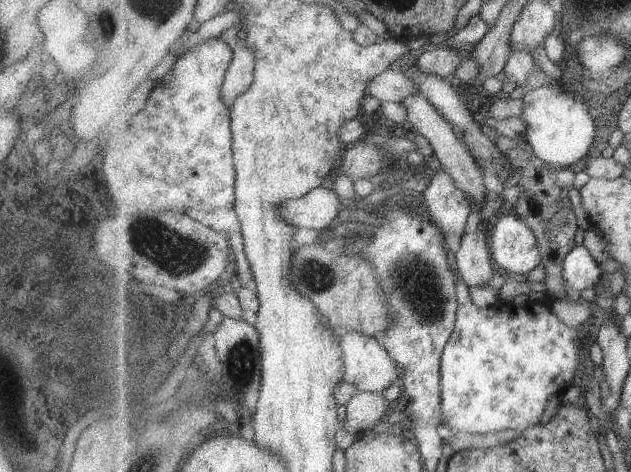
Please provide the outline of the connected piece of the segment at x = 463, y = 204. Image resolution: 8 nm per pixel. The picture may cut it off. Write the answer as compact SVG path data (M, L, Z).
M444 166L438 170L420 200L432 222L441 225L446 235L454 232L464 238L472 214L472 200L456 186Z

